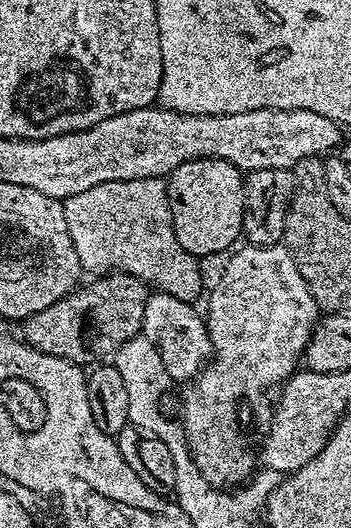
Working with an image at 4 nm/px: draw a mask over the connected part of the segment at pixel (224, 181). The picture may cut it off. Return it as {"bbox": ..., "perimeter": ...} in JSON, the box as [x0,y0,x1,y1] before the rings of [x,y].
{"bbox":[166,157,245,259],"perimeter":[[[213,157],[182,163],[182,167],[167,178],[166,204],[170,207],[174,235],[192,257],[205,259],[215,253],[227,254],[237,244],[235,241],[241,240],[244,232],[244,179],[245,174],[238,167]]]}

